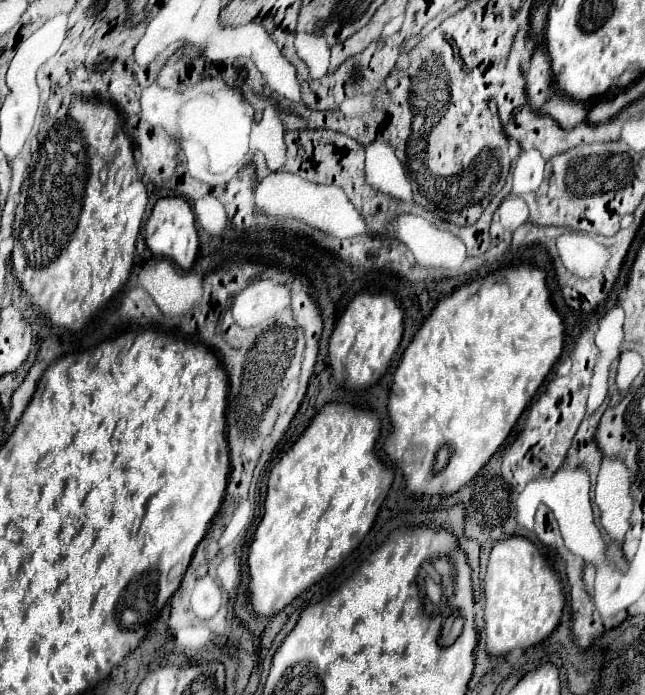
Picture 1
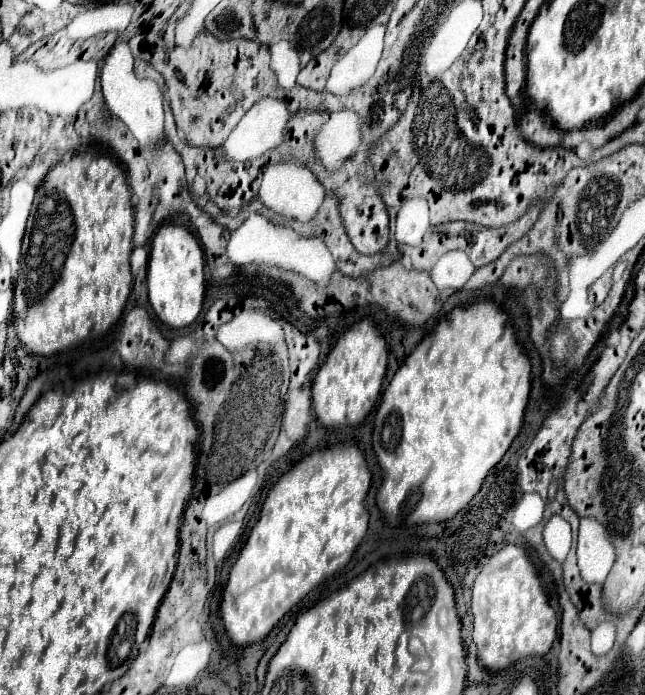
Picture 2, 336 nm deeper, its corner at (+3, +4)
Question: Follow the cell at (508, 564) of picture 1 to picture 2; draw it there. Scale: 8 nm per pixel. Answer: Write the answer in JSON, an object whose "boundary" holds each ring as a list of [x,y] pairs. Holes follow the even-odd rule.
{"boundary":[[[506,545],[498,553],[490,557],[490,561],[478,573],[474,587],[472,587],[472,617],[474,617],[474,631],[472,639],[478,647],[478,661],[488,669],[506,669],[514,661],[528,657],[528,655],[546,655],[556,639],[556,611],[548,605],[546,593],[540,585],[536,565],[528,557],[526,549],[520,545]]]}

